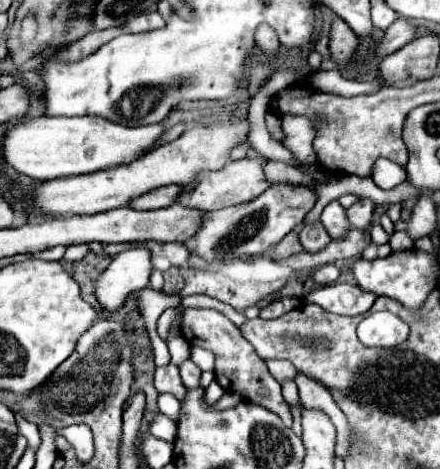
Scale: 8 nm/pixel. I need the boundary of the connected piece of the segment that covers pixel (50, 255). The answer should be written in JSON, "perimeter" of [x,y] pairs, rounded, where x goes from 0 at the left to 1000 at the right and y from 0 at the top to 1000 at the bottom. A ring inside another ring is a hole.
{"perimeter":[[[134,522],[134,527],[120,527],[120,531],[93,535],[93,539],[75,544],[75,548],[80,548],[80,552],[102,552],[102,557],[139,557],[139,552],[143,552],[143,544],[148,544],[148,531],[152,531],[152,527]]]}

